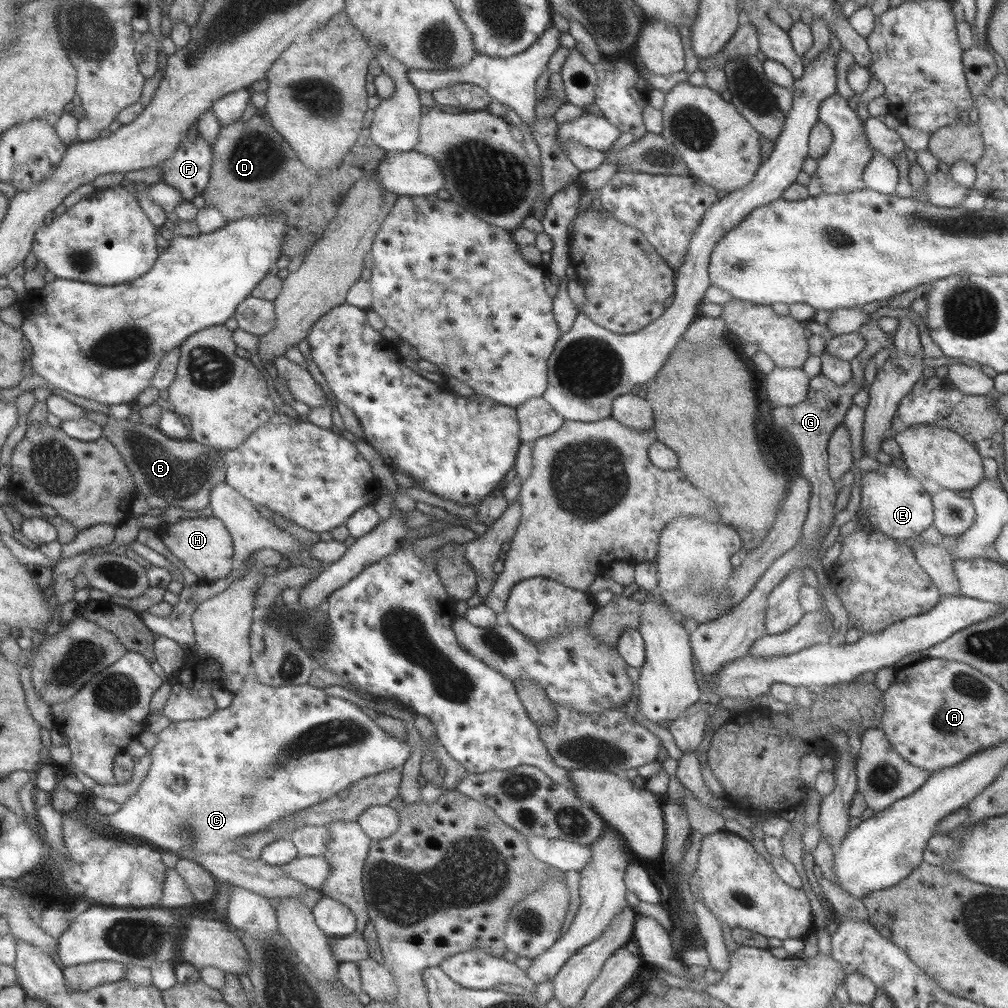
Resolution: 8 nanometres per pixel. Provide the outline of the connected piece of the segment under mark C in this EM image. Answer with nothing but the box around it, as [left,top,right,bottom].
[96,669,410,860]

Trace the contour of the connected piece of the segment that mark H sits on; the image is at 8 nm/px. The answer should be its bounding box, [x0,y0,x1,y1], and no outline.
[159,515,233,582]

